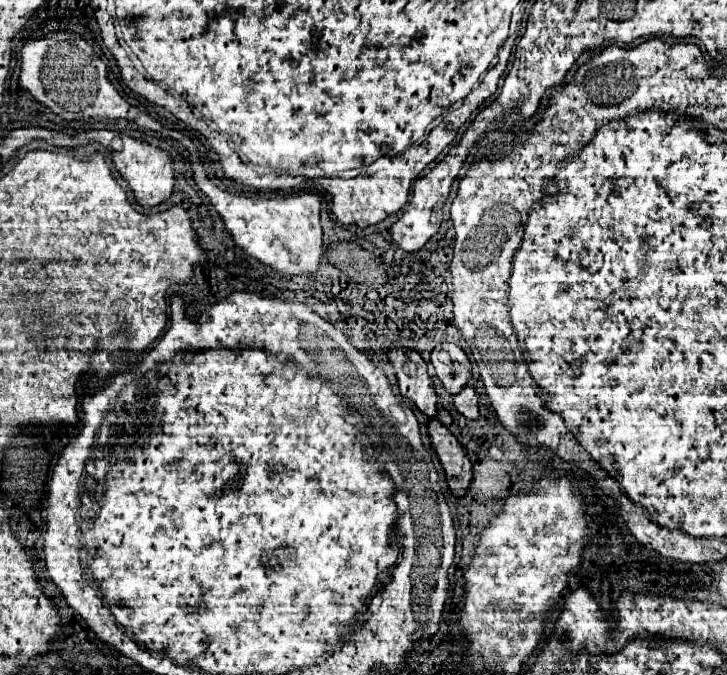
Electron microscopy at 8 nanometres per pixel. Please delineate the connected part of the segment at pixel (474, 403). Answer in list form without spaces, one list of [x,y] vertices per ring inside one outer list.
[[[473,387],[461,389],[461,393],[455,395],[453,399],[455,399],[455,407],[461,415],[465,415],[467,419],[479,417],[479,401],[477,401],[477,393],[475,393]]]

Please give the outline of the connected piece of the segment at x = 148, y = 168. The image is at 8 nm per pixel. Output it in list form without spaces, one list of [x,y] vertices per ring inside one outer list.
[[[123,135],[121,139],[123,139],[123,151],[115,153],[115,165],[117,165],[117,171],[121,173],[121,177],[129,183],[129,187],[135,195],[135,201],[145,209],[153,209],[155,205],[167,201],[171,197],[173,185],[175,185],[171,157],[165,151],[155,149],[143,141],[131,139],[127,135]]]

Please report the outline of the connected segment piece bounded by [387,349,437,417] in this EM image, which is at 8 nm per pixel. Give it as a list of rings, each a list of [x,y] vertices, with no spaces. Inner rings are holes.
[[[391,349],[387,355],[397,373],[401,395],[411,399],[427,417],[435,417],[437,393],[423,357],[409,349]]]

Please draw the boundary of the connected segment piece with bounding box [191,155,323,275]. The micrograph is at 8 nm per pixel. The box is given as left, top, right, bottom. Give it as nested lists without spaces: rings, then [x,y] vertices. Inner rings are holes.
[[[199,155],[191,157],[191,165],[197,187],[209,197],[239,249],[285,275],[303,275],[317,271],[323,257],[323,231],[319,221],[321,199],[317,195],[303,192],[303,195],[286,195],[286,198],[256,196],[253,199],[249,195],[247,197],[243,194],[227,193],[219,191],[205,175]]]

